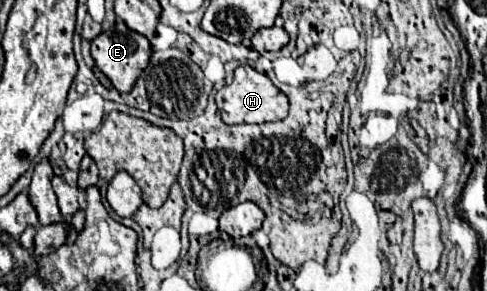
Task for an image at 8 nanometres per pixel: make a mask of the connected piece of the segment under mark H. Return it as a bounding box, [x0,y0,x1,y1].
[215,66,287,124]

